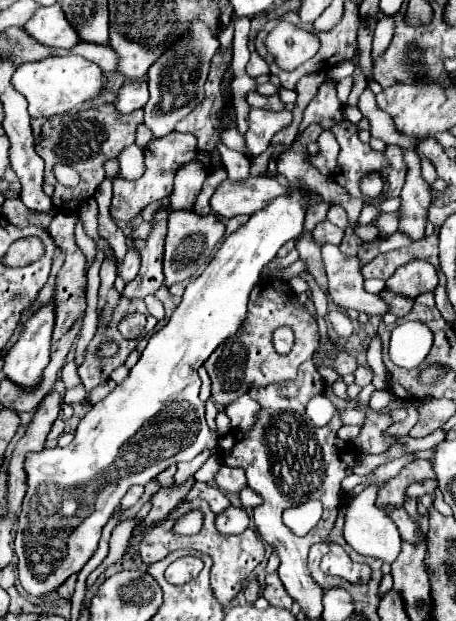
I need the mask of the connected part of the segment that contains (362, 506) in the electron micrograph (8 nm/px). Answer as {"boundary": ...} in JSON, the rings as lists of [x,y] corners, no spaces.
{"boundary":[[[369,486],[365,488],[359,496],[355,496],[347,506],[345,506],[345,540],[355,548],[355,552],[363,556],[373,556],[383,560],[385,564],[391,564],[401,550],[401,536],[397,532],[397,526],[375,506],[377,498],[377,488]]]}

